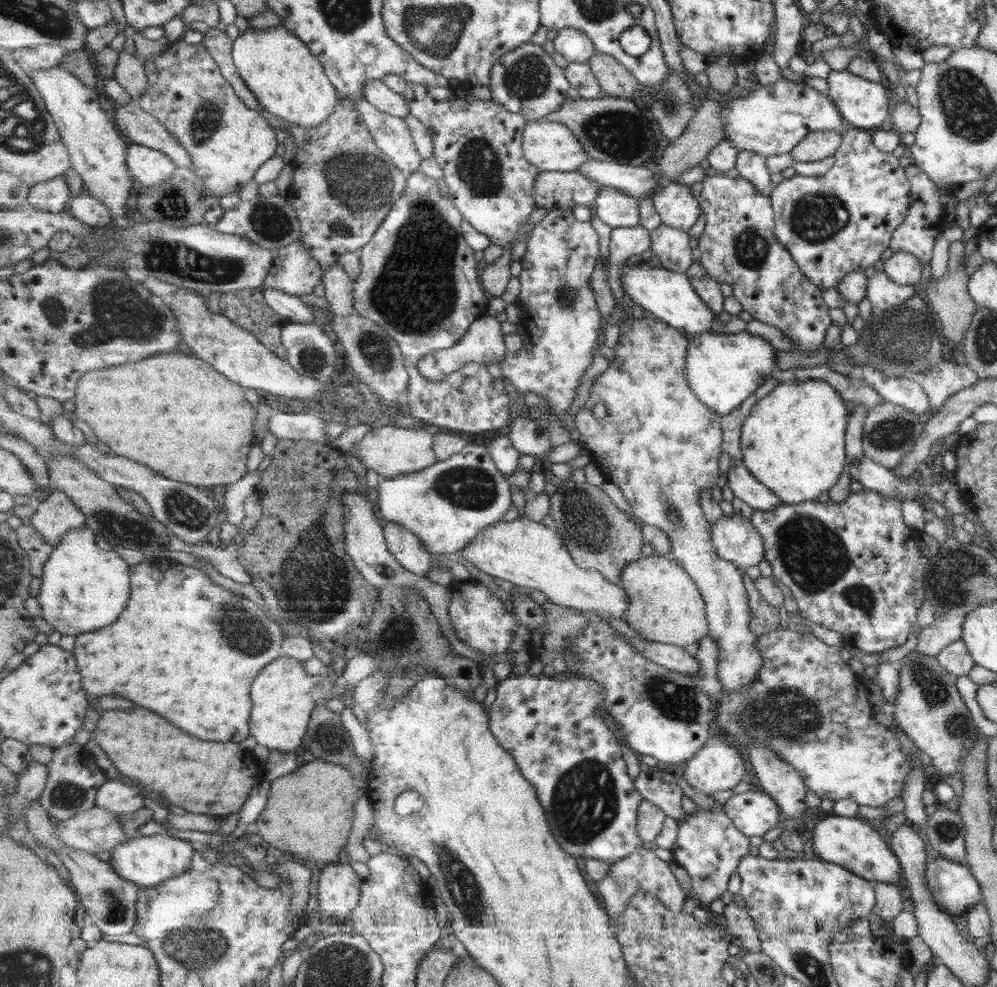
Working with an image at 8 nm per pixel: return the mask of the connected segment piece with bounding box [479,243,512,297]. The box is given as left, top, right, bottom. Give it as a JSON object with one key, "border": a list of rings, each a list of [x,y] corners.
{"border":[[[511,243],[503,248],[503,256],[495,262],[488,263],[482,274],[479,276],[481,288],[492,296],[501,296],[509,284],[511,278]]]}

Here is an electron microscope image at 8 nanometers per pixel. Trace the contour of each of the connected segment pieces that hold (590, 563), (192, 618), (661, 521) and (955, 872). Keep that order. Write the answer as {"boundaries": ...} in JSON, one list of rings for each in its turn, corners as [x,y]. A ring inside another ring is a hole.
{"boundaries":[[[[570,476],[557,484],[556,491],[551,495],[551,504],[553,528],[566,541],[575,564],[598,570],[605,579],[621,585],[621,574],[626,566],[643,557],[645,540],[642,527],[622,511],[599,485],[594,486],[586,481],[577,483]]],[[[164,557],[131,565],[130,572],[133,596],[127,612],[114,624],[76,636],[74,654],[77,669],[82,673],[82,687],[93,696],[117,694],[129,698],[139,706],[167,716],[171,724],[201,740],[225,743],[247,740],[253,710],[251,684],[263,668],[283,655],[288,634],[283,633],[265,607],[217,586],[199,568]]],[[[636,308],[625,310],[631,314],[641,313],[642,317],[633,319],[629,316],[630,319],[621,326],[620,338],[614,347],[615,358],[610,362],[610,367],[597,378],[595,385],[593,385],[590,391],[588,400],[584,402],[583,408],[580,409],[574,417],[576,428],[581,433],[578,442],[585,449],[597,468],[599,468],[605,480],[618,484],[621,487],[625,498],[630,502],[634,513],[640,518],[641,522],[662,528],[663,532],[666,532],[667,536],[670,536],[673,558],[684,564],[684,569],[689,573],[689,576],[693,578],[693,581],[695,581],[695,585],[698,586],[699,593],[702,594],[703,601],[705,601],[706,623],[709,625],[707,636],[713,637],[713,642],[715,642],[715,646],[717,646],[717,659],[715,659],[715,662],[717,662],[718,672],[716,672],[716,674],[718,679],[722,682],[723,692],[730,693],[731,691],[742,691],[756,679],[756,674],[761,670],[761,655],[759,655],[757,645],[755,645],[755,642],[757,642],[757,634],[751,632],[751,611],[749,611],[749,605],[747,605],[747,593],[745,593],[745,587],[743,587],[743,581],[741,581],[741,573],[738,571],[736,565],[731,561],[723,560],[722,557],[715,552],[714,545],[711,544],[710,541],[710,524],[706,521],[706,518],[703,518],[703,511],[698,503],[699,493],[703,489],[709,490],[709,488],[714,486],[715,482],[717,482],[717,458],[719,458],[722,449],[720,416],[718,413],[707,408],[706,405],[695,396],[694,390],[691,389],[691,385],[689,385],[686,366],[691,336],[684,329],[677,329],[674,325],[667,324],[667,321],[661,320],[658,316],[655,316],[652,312],[647,310]],[[595,404],[603,404],[606,407],[607,414],[604,417],[597,418],[597,416],[593,414],[593,406],[595,406]]],[[[930,854],[923,873],[935,904],[948,915],[963,917],[976,902],[981,901],[978,882],[967,867]]]]}

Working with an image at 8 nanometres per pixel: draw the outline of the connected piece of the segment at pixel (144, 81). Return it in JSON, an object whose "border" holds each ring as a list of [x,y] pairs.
{"border":[[[120,49],[120,59],[115,69],[114,79],[126,88],[135,100],[139,100],[150,81],[146,75],[146,68],[136,53]]]}

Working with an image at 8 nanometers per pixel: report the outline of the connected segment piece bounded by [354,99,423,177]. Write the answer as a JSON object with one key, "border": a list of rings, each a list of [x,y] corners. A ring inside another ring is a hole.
{"border":[[[355,101],[355,109],[363,115],[375,143],[408,177],[420,170],[422,156],[404,118],[378,110],[369,101]]]}

